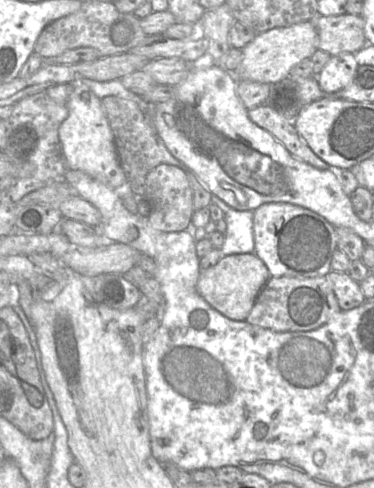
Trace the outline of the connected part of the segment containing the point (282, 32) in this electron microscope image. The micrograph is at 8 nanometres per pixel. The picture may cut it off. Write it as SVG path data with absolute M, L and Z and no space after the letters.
M311 21L279 27L259 33L243 51L243 59L234 72L237 80L248 80L279 85L289 77L290 70L304 59L309 59L318 49L318 34Z

